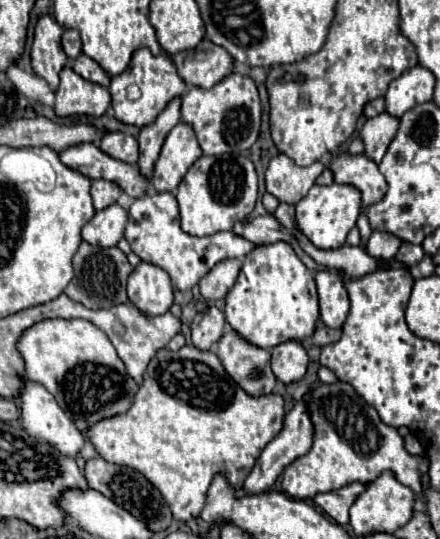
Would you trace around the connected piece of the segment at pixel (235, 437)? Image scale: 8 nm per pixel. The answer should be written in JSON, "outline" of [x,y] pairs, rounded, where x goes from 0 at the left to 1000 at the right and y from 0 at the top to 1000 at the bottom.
{"outline":[[[423,638],[423,642],[414,642],[414,646],[400,649],[400,653],[391,653],[391,649],[382,649],[382,646],[364,646],[364,649],[355,653],[350,668],[341,668],[341,675],[336,675],[336,683],[332,683],[332,698],[327,698],[327,705],[323,705],[323,712],[318,712],[318,720],[314,720],[314,727],[309,727],[309,735],[305,735],[305,750],[300,750],[277,772],[250,772],[250,779],[227,779],[223,787],[200,790],[200,794],[191,798],[191,805],[195,805],[195,813],[214,824],[218,839],[223,839],[241,857],[277,861],[277,865],[291,865],[291,868],[305,868],[305,872],[323,876],[323,879],[368,913],[377,935],[382,935],[386,946],[391,946],[395,965],[400,965],[400,968],[409,968],[409,965],[414,965],[414,968],[427,968],[427,965],[441,965],[441,961],[455,954],[455,946],[464,942],[473,902],[477,902],[477,894],[482,894],[482,887],[486,887],[491,879],[505,879],[505,883],[514,887],[514,894],[518,894],[527,905],[545,905],[545,902],[550,902],[555,887],[559,887],[564,876],[577,868],[577,861],[582,861],[582,853],[586,853],[595,831],[605,831],[605,824],[609,824],[614,816],[623,816],[627,805],[641,798],[641,783],[645,783],[645,742],[641,742],[641,735],[627,735],[627,731],[586,735],[586,738],[564,735],[564,731],[559,731],[541,712],[532,712],[532,705],[514,694],[514,686],[509,686],[500,664],[495,664],[486,653],[477,653],[477,649],[459,653],[459,649],[441,646],[436,638]]]}

